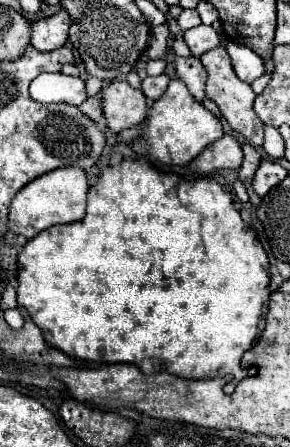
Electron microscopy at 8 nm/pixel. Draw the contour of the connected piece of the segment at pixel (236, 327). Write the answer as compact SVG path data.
M123 160L117 166L107 166L101 172L97 184L89 188L87 216L83 220L51 226L25 244L25 248L19 254L17 280L19 280L18 309L27 308L31 320L43 330L45 342L49 346L57 346L67 356L73 356L85 362L97 362L97 364L127 362L127 364L137 364L143 372L167 370L171 374L177 374L183 378L195 378L195 380L205 378L205 376L227 376L227 374L235 376L235 380L241 380L241 376L247 376L241 370L239 362L241 362L241 356L255 344L255 340L265 330L265 314L267 314L267 304L271 296L269 258L255 230L251 230L243 222L241 214L235 210L233 192L229 184L225 182L225 178L217 174L217 176L197 176L197 178L185 180L179 174L157 170L147 160Z

